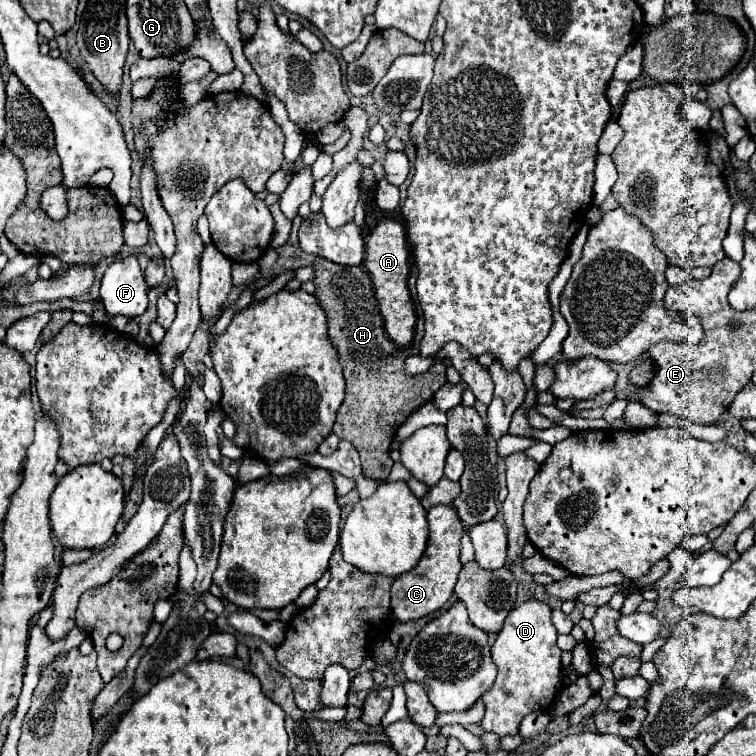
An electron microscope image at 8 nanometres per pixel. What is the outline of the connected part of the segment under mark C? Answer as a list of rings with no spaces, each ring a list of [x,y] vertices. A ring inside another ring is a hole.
[[[451,505],[431,507],[427,513],[427,523],[431,533],[429,533],[429,543],[427,543],[427,551],[423,553],[423,559],[411,571],[395,577],[391,585],[391,613],[397,621],[403,621],[403,623],[415,621],[439,611],[453,595],[453,587],[457,583],[457,575],[461,569],[459,541],[463,533],[463,523],[457,517],[455,507]]]

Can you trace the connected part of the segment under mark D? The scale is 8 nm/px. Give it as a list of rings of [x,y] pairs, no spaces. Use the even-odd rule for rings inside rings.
[[[527,601],[515,607],[497,633],[497,641],[491,647],[491,659],[497,665],[497,681],[493,689],[481,697],[485,715],[479,725],[483,731],[497,733],[499,737],[515,735],[525,715],[535,711],[549,713],[565,687],[561,649],[557,647],[557,631],[551,623],[549,605]]]

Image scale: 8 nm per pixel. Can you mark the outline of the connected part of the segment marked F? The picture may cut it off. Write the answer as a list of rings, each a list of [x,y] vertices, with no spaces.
[[[135,255],[107,267],[101,281],[101,301],[111,315],[135,317],[147,309],[147,283]]]

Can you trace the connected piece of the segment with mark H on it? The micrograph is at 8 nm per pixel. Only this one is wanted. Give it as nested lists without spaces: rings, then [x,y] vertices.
[[[317,259],[311,267],[315,269],[315,297],[327,315],[329,339],[339,353],[339,363],[345,377],[345,399],[339,407],[333,433],[341,441],[345,439],[355,445],[367,477],[385,481],[393,467],[389,447],[397,429],[415,409],[429,403],[433,393],[447,383],[445,367],[443,363],[435,363],[421,375],[411,377],[405,373],[403,359],[405,355],[417,355],[421,325],[417,327],[417,335],[411,345],[397,347],[385,333],[383,317],[377,309],[375,287],[363,267],[345,267],[327,259]]]

